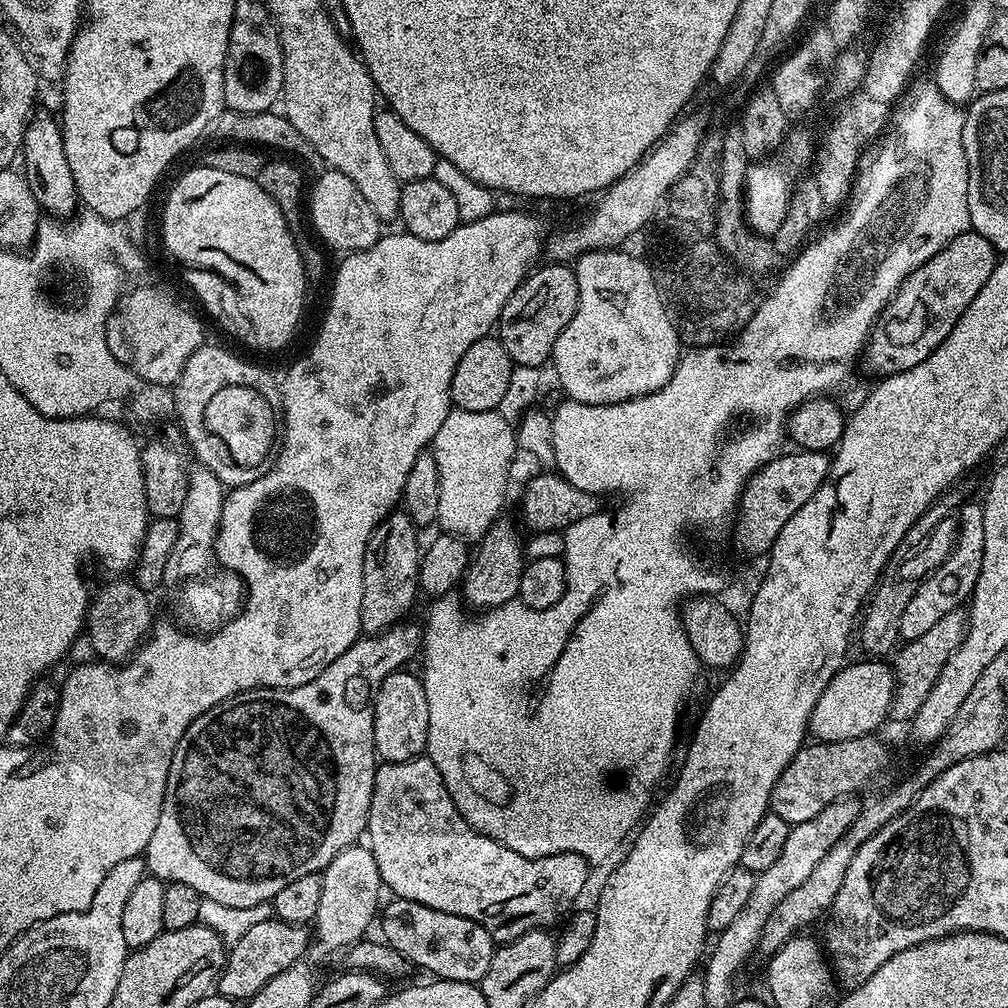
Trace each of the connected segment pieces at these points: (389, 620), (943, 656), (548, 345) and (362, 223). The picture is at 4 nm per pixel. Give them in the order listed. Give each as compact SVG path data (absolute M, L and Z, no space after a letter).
M393 510L381 520L368 539L362 562L362 610L360 630L364 634L385 632L401 623L412 608L420 579L421 545L416 545L418 525L403 510Z
M955 610L942 618L938 618L938 622L934 622L934 626L930 626L930 630L926 630L926 634L922 634L917 640L907 641L903 645L904 649L901 647L895 653L897 656L894 672L898 677L898 691L894 696L894 712L895 714L897 712L904 719L904 722L910 721L925 702L926 696L930 694L930 690L938 680L946 662L963 642L965 631L965 613Z
M548 262L545 265L545 268L537 267L524 277L506 302L498 321L498 339L510 354L513 365L535 368L547 365L562 330L566 330L576 313L580 295L575 271L564 262Z
M325 170L319 173L315 180L316 185L313 188L311 185L310 188L310 224L315 235L325 245L328 243L332 248L341 248L341 253L347 254L361 252L380 241L382 235L380 217L372 209L370 202L366 202L362 190L358 190L358 186L346 174Z

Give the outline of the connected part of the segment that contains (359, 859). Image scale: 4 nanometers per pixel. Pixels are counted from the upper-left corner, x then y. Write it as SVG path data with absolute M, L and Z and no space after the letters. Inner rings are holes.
M353 846L343 850L325 866L320 876L322 892L314 921L314 944L328 952L347 950L357 940L365 939L368 927L373 927L378 916L376 899L382 893L382 881L378 874L378 862L374 862L372 849Z

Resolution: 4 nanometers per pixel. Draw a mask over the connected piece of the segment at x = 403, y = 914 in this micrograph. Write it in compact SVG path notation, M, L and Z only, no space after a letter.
M389 899L389 904L382 908L382 915L378 920L378 928L384 931L383 943L389 944L398 954L402 954L409 965L425 968L433 972L433 977L441 980L457 980L463 984L476 984L490 970L490 958L494 951L494 941L478 922L470 918L462 918L458 914L446 914L442 910L434 910L430 906L422 906L422 902L413 900Z

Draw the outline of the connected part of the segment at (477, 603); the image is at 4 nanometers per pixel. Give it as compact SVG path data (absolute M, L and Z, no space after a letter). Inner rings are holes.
M504 518L497 519L486 535L479 537L480 549L475 549L471 557L468 571L462 581L462 596L476 610L491 610L500 608L503 604L513 603L520 595L520 583L526 563L525 545L516 533L512 524L507 524Z

